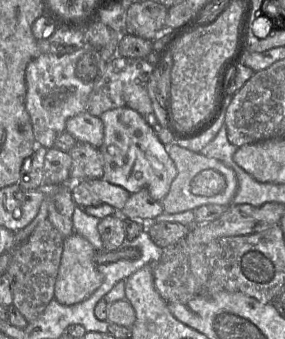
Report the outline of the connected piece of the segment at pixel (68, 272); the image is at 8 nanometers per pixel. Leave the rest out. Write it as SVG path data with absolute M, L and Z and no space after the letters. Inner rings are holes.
M74 232L64 238L60 268L55 283L54 299L73 305L89 298L102 284L94 257L98 251L82 235Z

